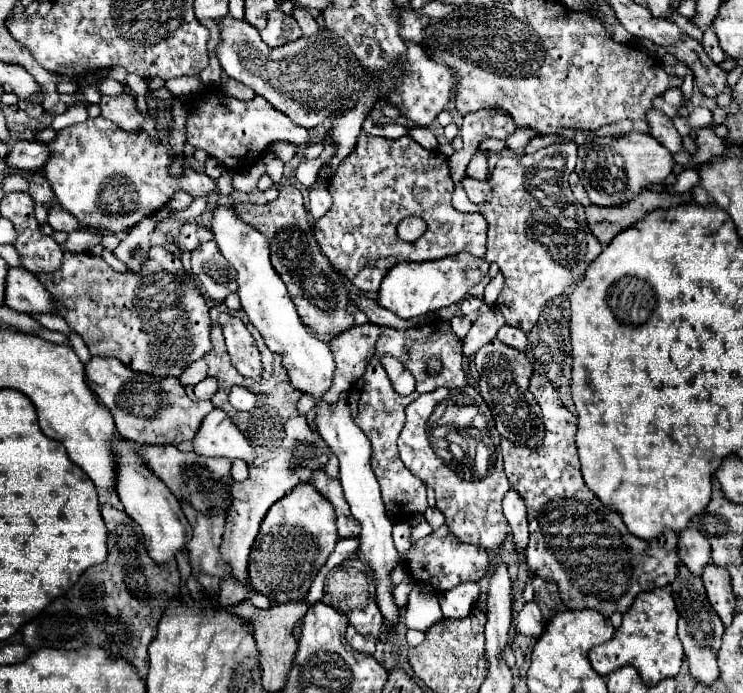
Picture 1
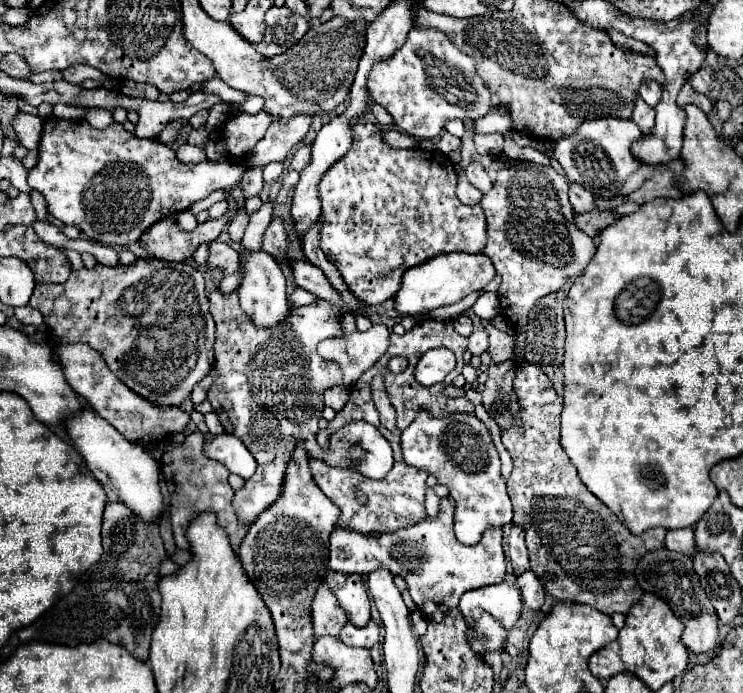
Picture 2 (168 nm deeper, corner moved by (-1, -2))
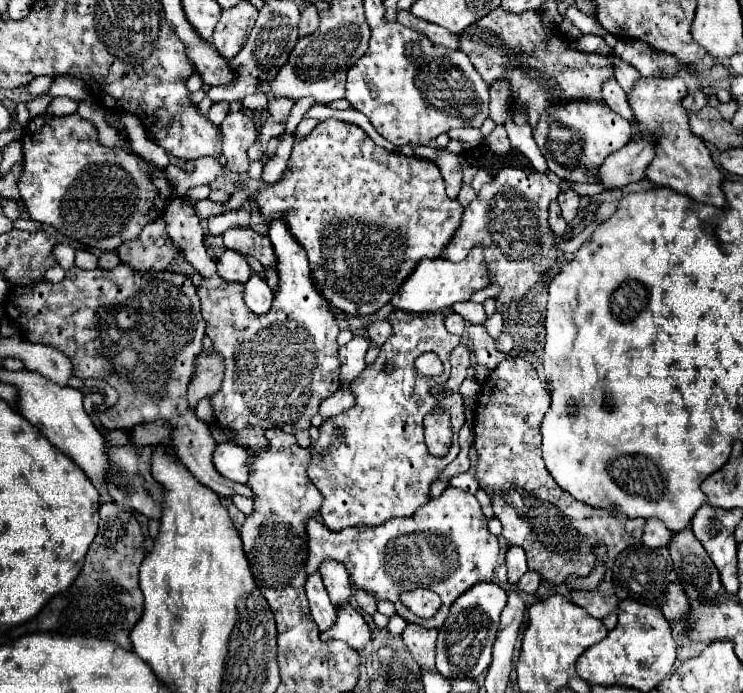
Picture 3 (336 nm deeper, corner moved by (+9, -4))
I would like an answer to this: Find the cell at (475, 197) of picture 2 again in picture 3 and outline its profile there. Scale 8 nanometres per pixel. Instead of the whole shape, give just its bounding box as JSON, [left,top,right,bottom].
[434,150,462,200]

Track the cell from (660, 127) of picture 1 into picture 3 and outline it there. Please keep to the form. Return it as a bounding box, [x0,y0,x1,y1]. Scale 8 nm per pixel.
[602,78,634,124]

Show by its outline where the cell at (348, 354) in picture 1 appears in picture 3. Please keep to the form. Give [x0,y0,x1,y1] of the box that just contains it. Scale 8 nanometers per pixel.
[340,336,368,384]

